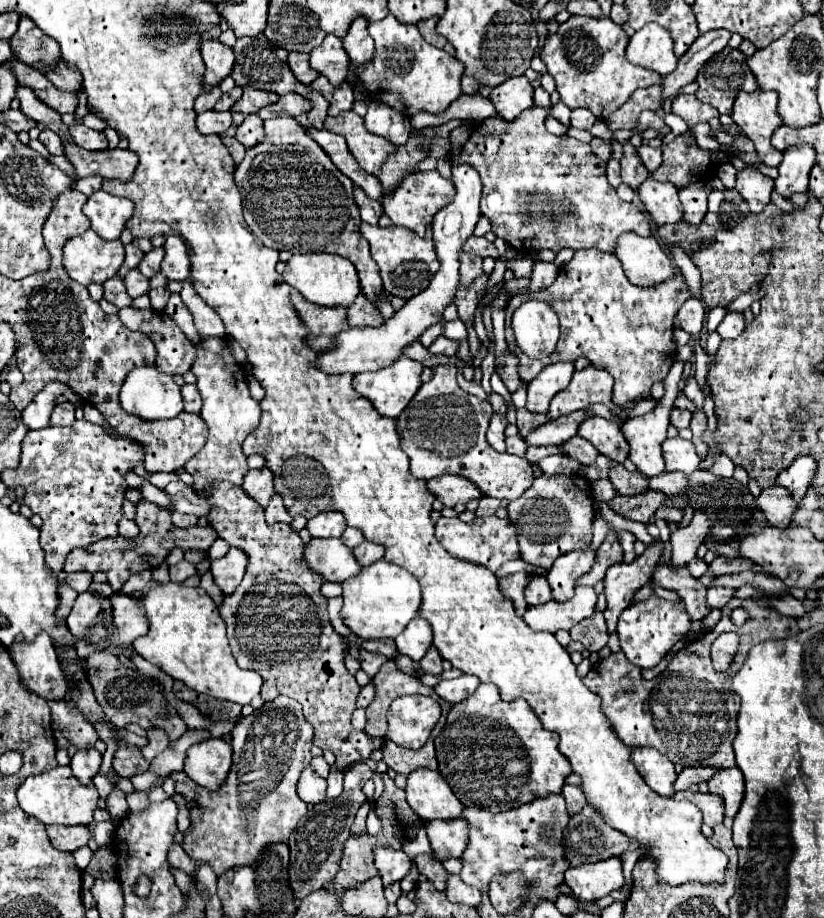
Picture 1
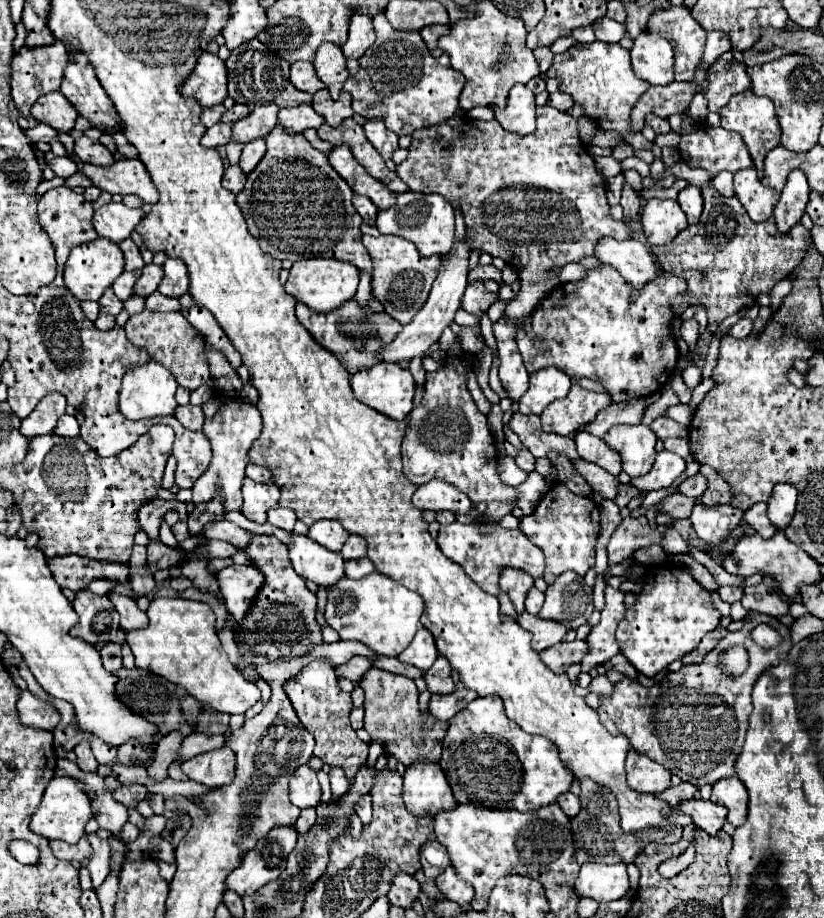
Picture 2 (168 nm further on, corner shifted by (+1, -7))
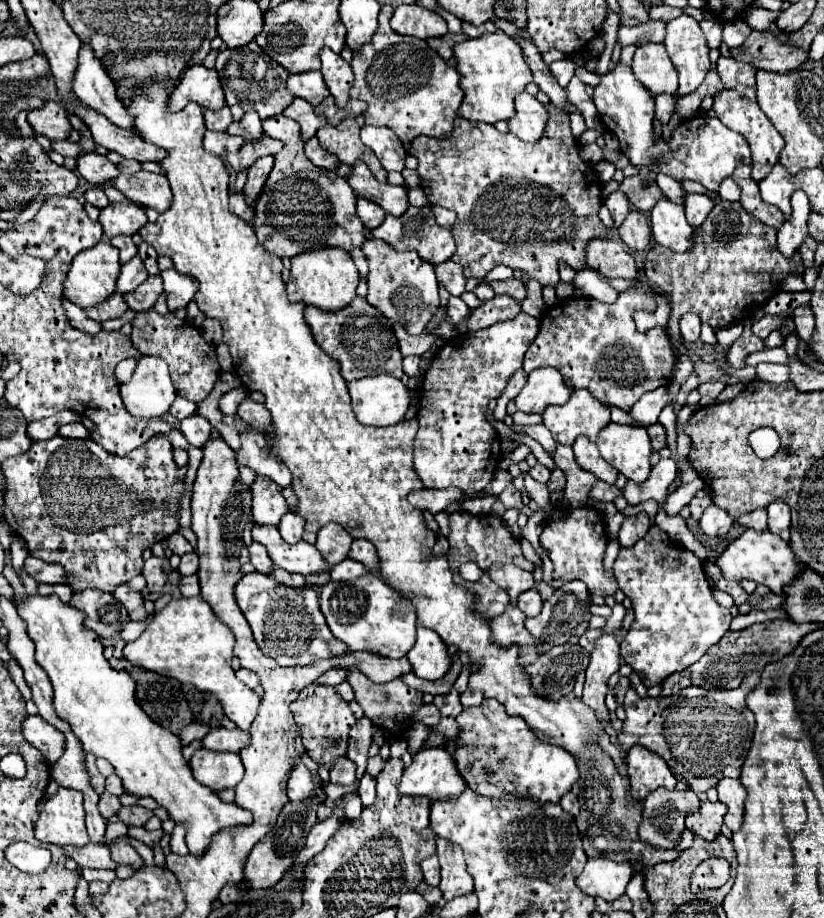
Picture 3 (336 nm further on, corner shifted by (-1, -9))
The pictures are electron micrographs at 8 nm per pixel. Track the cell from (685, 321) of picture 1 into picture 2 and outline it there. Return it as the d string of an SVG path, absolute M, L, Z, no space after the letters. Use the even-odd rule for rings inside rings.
M692 318L692 320L684 320L680 324L680 336L686 340L686 344L690 348L694 348L696 340L698 340L698 322Z

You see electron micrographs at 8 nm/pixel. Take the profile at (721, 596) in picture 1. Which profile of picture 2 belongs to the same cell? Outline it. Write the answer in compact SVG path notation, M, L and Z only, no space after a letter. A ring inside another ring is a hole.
M720 586L718 594L720 594L720 598L722 598L724 602L734 604L734 602L738 602L738 600L742 598L742 588L740 588L740 586Z

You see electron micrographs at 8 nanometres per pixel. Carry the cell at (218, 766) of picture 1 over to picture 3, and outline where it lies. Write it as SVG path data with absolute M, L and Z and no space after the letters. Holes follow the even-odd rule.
M200 748L194 752L190 768L194 778L212 790L234 788L244 778L240 756L232 752L212 752Z

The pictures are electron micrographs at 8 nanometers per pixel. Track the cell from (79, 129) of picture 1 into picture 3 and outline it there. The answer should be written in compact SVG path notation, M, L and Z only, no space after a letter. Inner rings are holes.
M86 152L78 156L78 172L82 178L86 178L90 184L104 184L116 178L118 168L108 160L108 156L102 156L98 152Z

